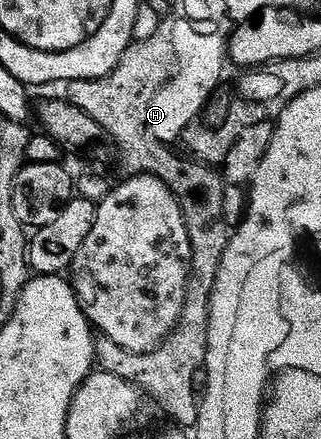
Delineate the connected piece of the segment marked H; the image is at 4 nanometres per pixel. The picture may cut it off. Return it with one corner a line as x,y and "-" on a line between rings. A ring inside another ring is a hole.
171,16
163,20
157,32
147,40
132,41
131,46
121,56
117,68
103,78
86,78
80,82
70,83
66,87
66,97
74,106
81,108
97,124
101,124
104,135
115,142
121,166
126,175
152,174
162,180
179,201
182,215
185,216
186,230
191,241
191,273
192,279
187,290
187,300
181,320
177,328
151,354
129,353
108,338
100,337
95,344
96,363
100,369
111,375
133,383
142,391
155,396
160,406
168,413
168,419
175,422
179,418
198,420
199,407
191,398
191,378
200,359
207,354
207,337
210,334
211,298
216,288
218,272
221,262
227,251
229,241
229,227
223,218
224,214
224,186
223,181
216,181
216,176
207,168
181,168
175,164
175,158
167,154
167,150
151,150
153,142
173,138
179,129
182,129
194,110
200,111
201,104
214,95
215,90
224,79
225,42
218,33
203,35
196,23
185,18

